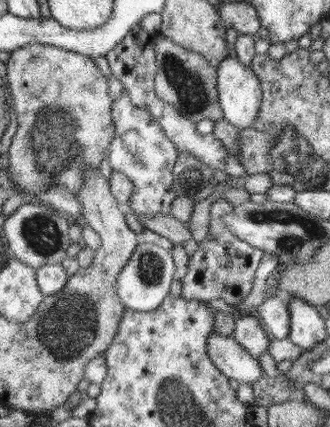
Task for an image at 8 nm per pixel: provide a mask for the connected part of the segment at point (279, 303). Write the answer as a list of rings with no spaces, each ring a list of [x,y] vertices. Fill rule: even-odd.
[[[286,293],[268,296],[255,315],[261,321],[264,330],[274,339],[286,339],[290,332],[290,310],[288,310],[289,296]]]

